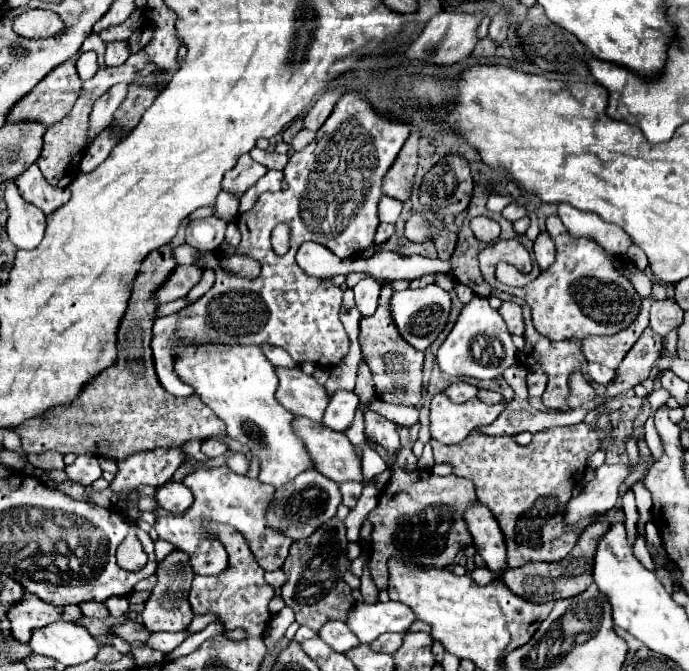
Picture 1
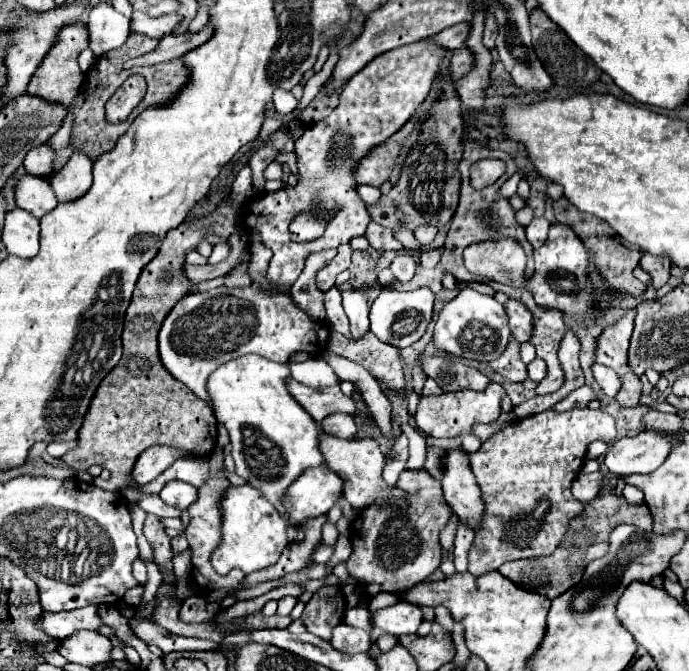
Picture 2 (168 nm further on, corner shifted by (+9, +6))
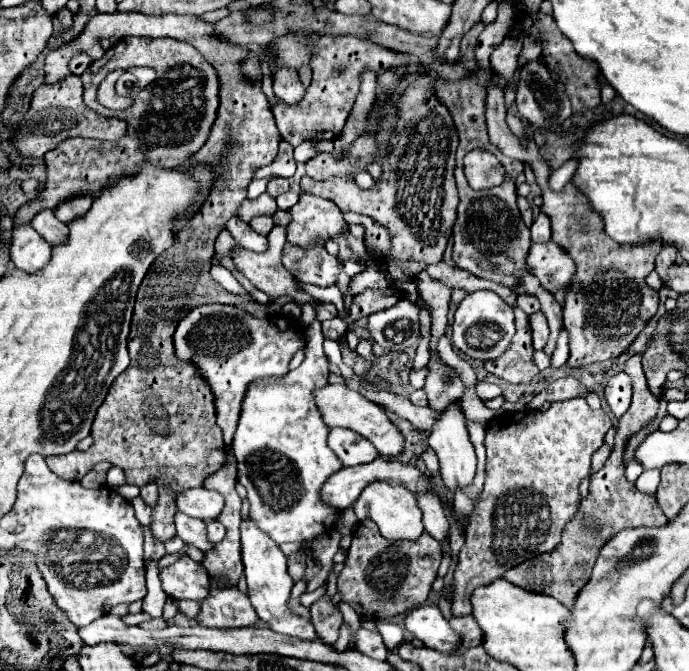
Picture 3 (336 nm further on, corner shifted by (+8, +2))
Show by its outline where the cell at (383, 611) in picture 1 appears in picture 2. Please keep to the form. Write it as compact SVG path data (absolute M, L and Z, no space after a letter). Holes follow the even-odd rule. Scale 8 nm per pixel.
M399 600L395 606L373 612L373 628L379 628L393 636L417 634L423 622L423 612L419 606Z

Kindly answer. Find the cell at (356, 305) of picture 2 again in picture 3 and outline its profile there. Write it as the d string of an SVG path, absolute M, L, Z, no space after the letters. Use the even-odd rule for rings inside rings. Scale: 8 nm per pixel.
M360 338L358 340L358 346L356 346L356 352L366 360L366 364L372 364L374 362L374 354L372 354L372 340L370 338Z

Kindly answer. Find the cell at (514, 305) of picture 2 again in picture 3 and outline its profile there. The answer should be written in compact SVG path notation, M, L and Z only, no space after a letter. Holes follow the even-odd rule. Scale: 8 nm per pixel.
M534 312L528 316L528 322L530 322L530 330L532 330L532 344L534 344L534 350L542 350L546 340L548 340L548 324L546 324L546 318L542 312Z

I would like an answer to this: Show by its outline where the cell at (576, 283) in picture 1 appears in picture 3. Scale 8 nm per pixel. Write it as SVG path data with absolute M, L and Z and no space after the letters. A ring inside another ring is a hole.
M554 242L532 244L528 254L528 270L540 280L542 288L550 294L568 288L572 274L576 274L576 264L570 256Z

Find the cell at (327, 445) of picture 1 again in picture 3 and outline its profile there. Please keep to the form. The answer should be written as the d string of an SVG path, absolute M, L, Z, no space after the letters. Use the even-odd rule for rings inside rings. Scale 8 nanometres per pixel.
M374 480L368 484L368 488L364 488L360 500L354 502L354 514L358 520L374 520L380 528L380 534L390 540L416 540L424 532L422 512L416 504L416 498L406 488L400 488L400 484L384 484L380 480Z

